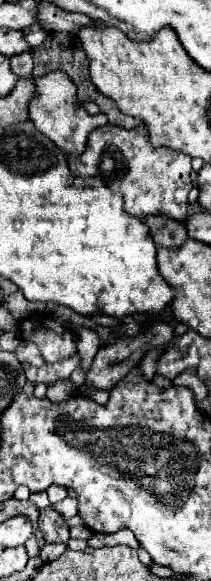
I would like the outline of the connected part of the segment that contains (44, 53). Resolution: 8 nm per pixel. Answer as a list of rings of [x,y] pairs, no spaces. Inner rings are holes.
[[[47,33],[45,41],[43,41],[41,45],[37,45],[35,49],[31,49],[31,53],[33,53],[33,59],[35,59],[35,67],[33,67],[33,77],[35,77],[35,79],[47,75],[49,71],[63,71],[63,73],[67,73],[67,77],[75,83],[79,103],[87,103],[87,101],[97,103],[97,105],[101,107],[101,113],[105,113],[105,115],[109,117],[109,123],[111,123],[111,125],[119,125],[119,127],[125,127],[125,129],[133,129],[133,127],[137,127],[137,125],[141,123],[139,119],[133,119],[133,117],[123,115],[111,99],[103,97],[103,95],[95,89],[91,77],[89,77],[89,61],[87,61],[87,55],[85,55],[85,51],[83,51],[77,35]]]

